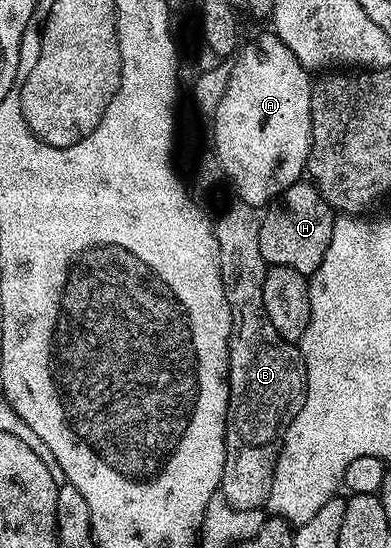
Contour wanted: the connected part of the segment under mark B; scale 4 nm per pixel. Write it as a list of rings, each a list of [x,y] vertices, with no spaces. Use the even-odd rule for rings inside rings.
[[[233,202],[215,220],[223,290],[233,315],[233,333],[229,339],[229,409],[225,415],[225,461],[219,491],[225,495],[227,502],[231,502],[231,506],[239,510],[264,509],[268,505],[273,471],[281,452],[285,429],[294,416],[299,414],[299,410],[303,410],[305,401],[305,363],[300,347],[285,340],[279,330],[271,326],[271,318],[267,318],[267,310],[261,304],[267,265],[263,254],[259,254],[260,229],[261,216],[258,209],[240,202]]]

